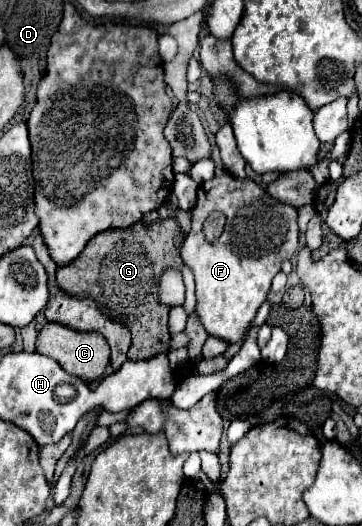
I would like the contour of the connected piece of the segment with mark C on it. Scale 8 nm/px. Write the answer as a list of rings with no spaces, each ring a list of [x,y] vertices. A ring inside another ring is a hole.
[[[46,323],[42,327],[42,331],[38,333],[38,339],[36,339],[36,351],[46,357],[52,357],[54,361],[60,363],[60,367],[66,373],[72,373],[88,383],[96,381],[104,375],[104,369],[106,369],[108,357],[110,357],[110,347],[100,333],[80,333],[80,331],[68,329],[58,323]]]

